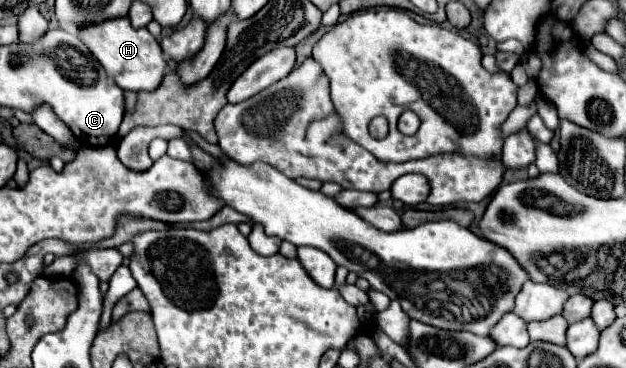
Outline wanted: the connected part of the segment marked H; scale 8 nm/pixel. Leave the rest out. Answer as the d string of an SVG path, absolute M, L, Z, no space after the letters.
M116 17L112 21L102 21L98 25L88 25L86 29L76 31L90 49L90 53L102 63L108 77L112 77L116 85L124 91L152 91L162 83L162 77L166 73L166 61L160 43L148 29L134 29L128 17Z

